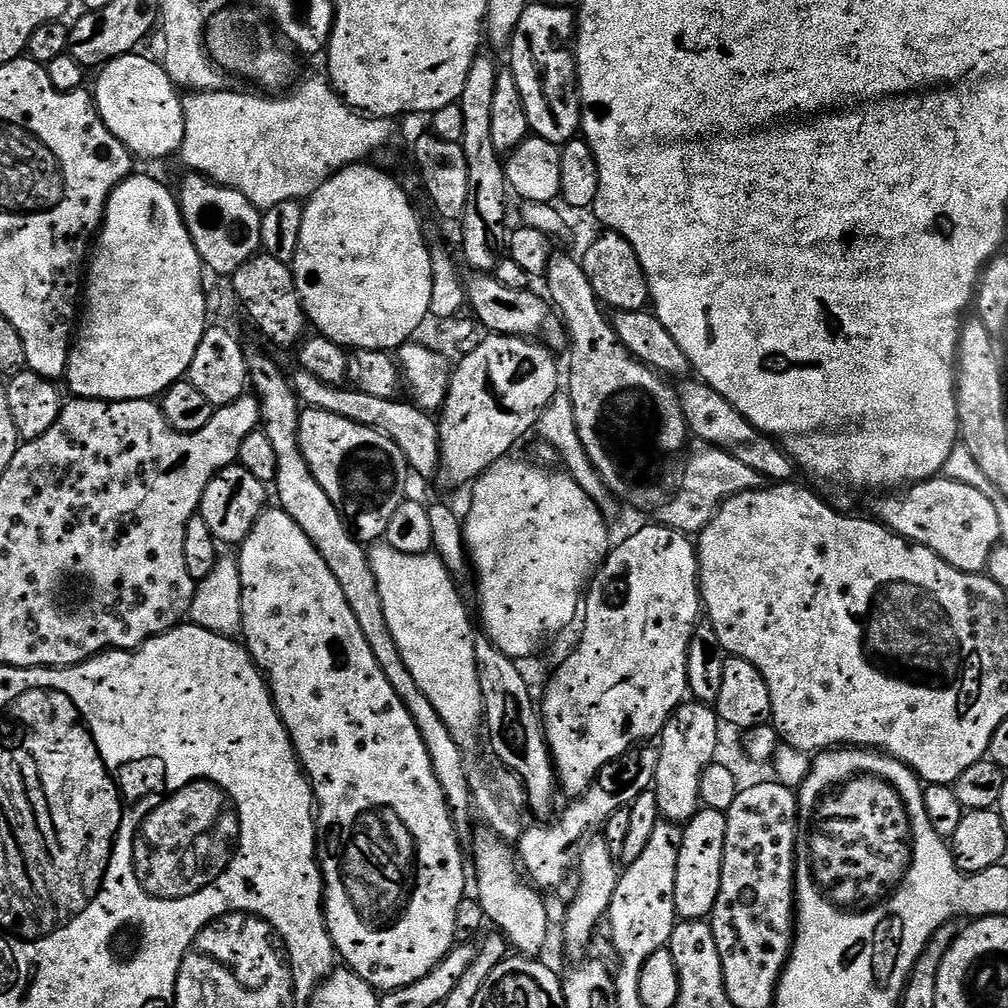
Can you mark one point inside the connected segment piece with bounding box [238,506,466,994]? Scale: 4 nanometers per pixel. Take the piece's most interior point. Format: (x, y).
(393, 870)

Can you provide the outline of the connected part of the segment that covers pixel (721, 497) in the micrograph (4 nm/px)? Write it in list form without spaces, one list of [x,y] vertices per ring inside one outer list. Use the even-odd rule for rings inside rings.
[[[693,443],[686,456],[684,474],[680,477],[676,495],[658,510],[659,523],[685,534],[699,534],[731,496],[749,492],[761,484],[762,477],[757,472],[738,462],[738,458],[726,454],[726,450],[713,444]]]

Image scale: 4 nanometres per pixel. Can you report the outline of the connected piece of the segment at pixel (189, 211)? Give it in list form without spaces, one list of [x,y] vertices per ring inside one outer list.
[[[189,171],[187,175],[180,184],[180,192],[178,188],[178,203],[184,224],[205,269],[211,275],[213,272],[216,276],[230,278],[261,251],[261,209],[255,208],[246,194],[209,180],[199,172]]]

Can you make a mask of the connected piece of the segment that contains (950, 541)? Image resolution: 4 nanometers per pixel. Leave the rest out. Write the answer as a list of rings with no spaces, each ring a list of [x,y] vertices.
[[[933,478],[885,496],[888,497],[876,504],[879,523],[913,544],[934,550],[938,558],[950,562],[950,566],[958,570],[983,573],[990,562],[990,554],[1001,547],[1002,522],[998,520],[994,502],[970,485]]]

